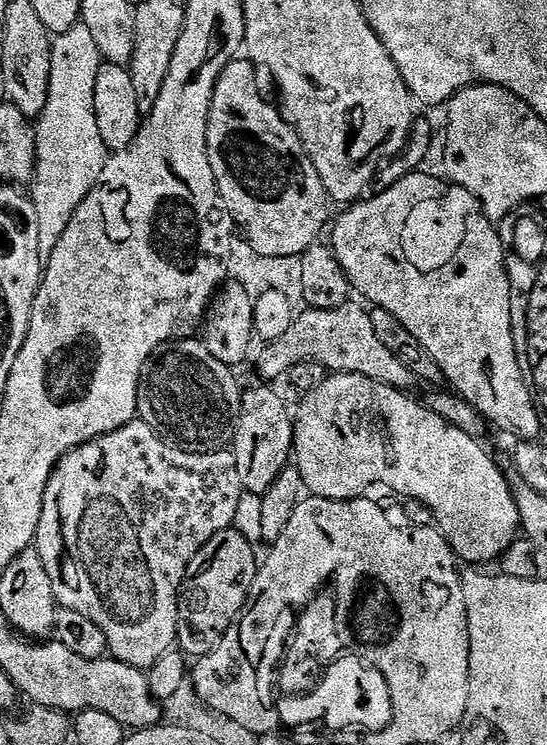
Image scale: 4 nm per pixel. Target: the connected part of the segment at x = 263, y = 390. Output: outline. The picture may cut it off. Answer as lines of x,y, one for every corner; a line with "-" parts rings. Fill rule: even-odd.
268,384
248,389
233,421
235,438
232,453
238,468
239,481
245,493
252,496
263,496
275,484
275,480
289,465
293,453
294,428
291,415
281,398

